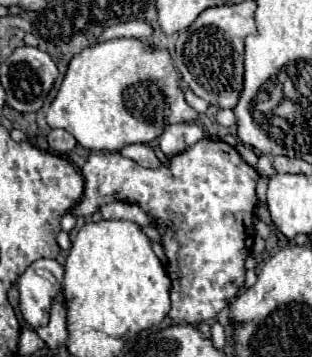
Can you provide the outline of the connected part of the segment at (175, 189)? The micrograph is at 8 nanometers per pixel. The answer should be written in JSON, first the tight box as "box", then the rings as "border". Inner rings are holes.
{"box":[71,139,257,325],"border":[[[201,139],[155,169],[141,167],[135,161],[125,159],[119,151],[91,151],[81,173],[85,179],[85,191],[83,199],[71,209],[73,217],[91,217],[101,205],[119,201],[121,197],[129,203],[137,203],[149,217],[153,217],[161,235],[161,247],[167,255],[165,269],[171,279],[171,311],[167,317],[173,323],[199,325],[203,321],[211,321],[231,303],[245,283],[245,259],[253,247],[253,207],[257,203],[257,173],[239,157],[235,147],[225,141]]]}

